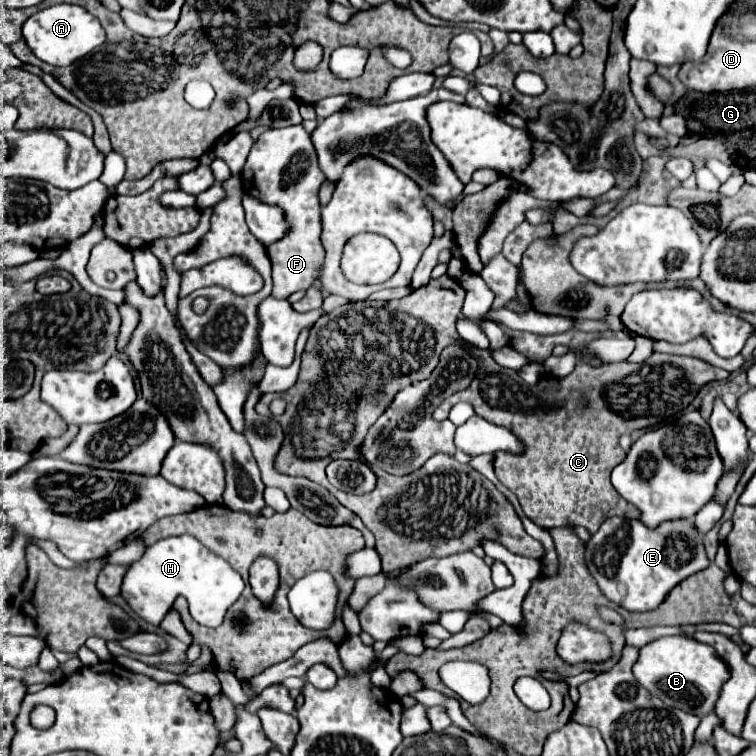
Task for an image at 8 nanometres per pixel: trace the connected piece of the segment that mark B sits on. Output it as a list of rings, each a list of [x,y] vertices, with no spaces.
[[[665,636],[641,648],[639,660],[633,666],[635,678],[661,698],[667,706],[679,706],[697,716],[707,716],[715,710],[721,686],[729,680],[729,668],[719,658],[713,646],[695,642],[687,636]]]

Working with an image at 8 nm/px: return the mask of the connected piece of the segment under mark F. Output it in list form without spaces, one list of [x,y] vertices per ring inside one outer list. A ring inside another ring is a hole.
[[[301,124],[265,130],[249,152],[243,170],[245,192],[265,204],[283,208],[287,220],[291,222],[291,234],[267,246],[267,254],[273,264],[273,298],[289,298],[297,290],[307,290],[315,284],[315,278],[319,276],[325,250],[319,240],[321,206],[317,194],[323,182],[325,174],[317,164],[311,134]]]

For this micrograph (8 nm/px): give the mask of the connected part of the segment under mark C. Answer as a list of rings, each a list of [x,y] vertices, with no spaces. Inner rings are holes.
[[[653,352],[641,364],[633,362],[603,364],[603,366],[577,364],[575,370],[565,378],[543,374],[537,384],[529,386],[515,370],[499,366],[493,358],[479,358],[479,372],[475,380],[469,384],[469,388],[455,392],[455,396],[451,394],[449,398],[445,398],[445,402],[435,408],[431,418],[447,420],[451,408],[457,402],[465,400],[473,404],[475,412],[481,418],[487,418],[495,424],[515,430],[515,434],[519,434],[519,438],[527,442],[527,450],[521,456],[495,454],[495,474],[509,490],[517,494],[525,516],[533,520],[537,526],[547,530],[557,526],[583,526],[591,534],[595,534],[607,518],[617,516],[615,508],[637,510],[635,506],[629,506],[617,492],[613,494],[613,484],[609,480],[611,470],[625,458],[623,448],[619,448],[619,436],[629,430],[655,426],[659,422],[663,424],[679,416],[683,408],[691,404],[691,400],[697,396],[703,384],[711,380],[725,380],[729,376],[729,372],[721,368],[715,368],[713,376],[713,368],[715,366],[697,358]]]

